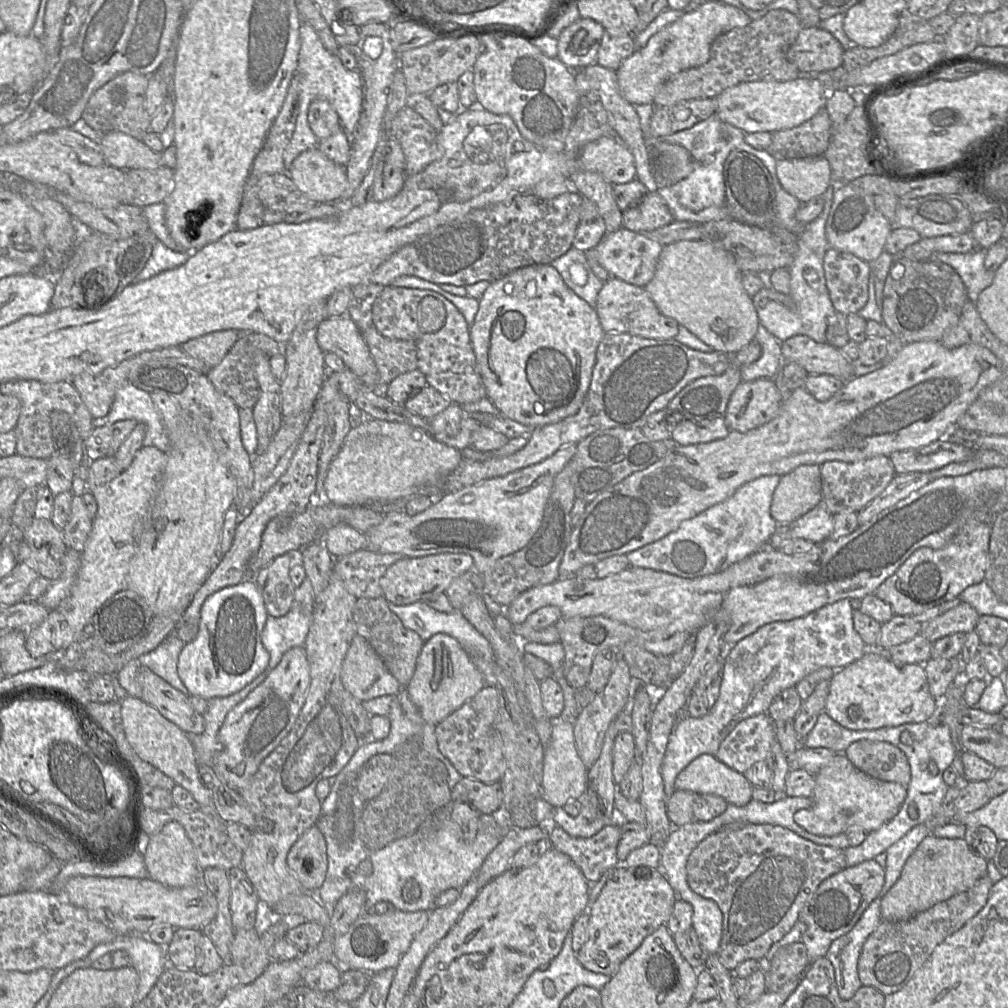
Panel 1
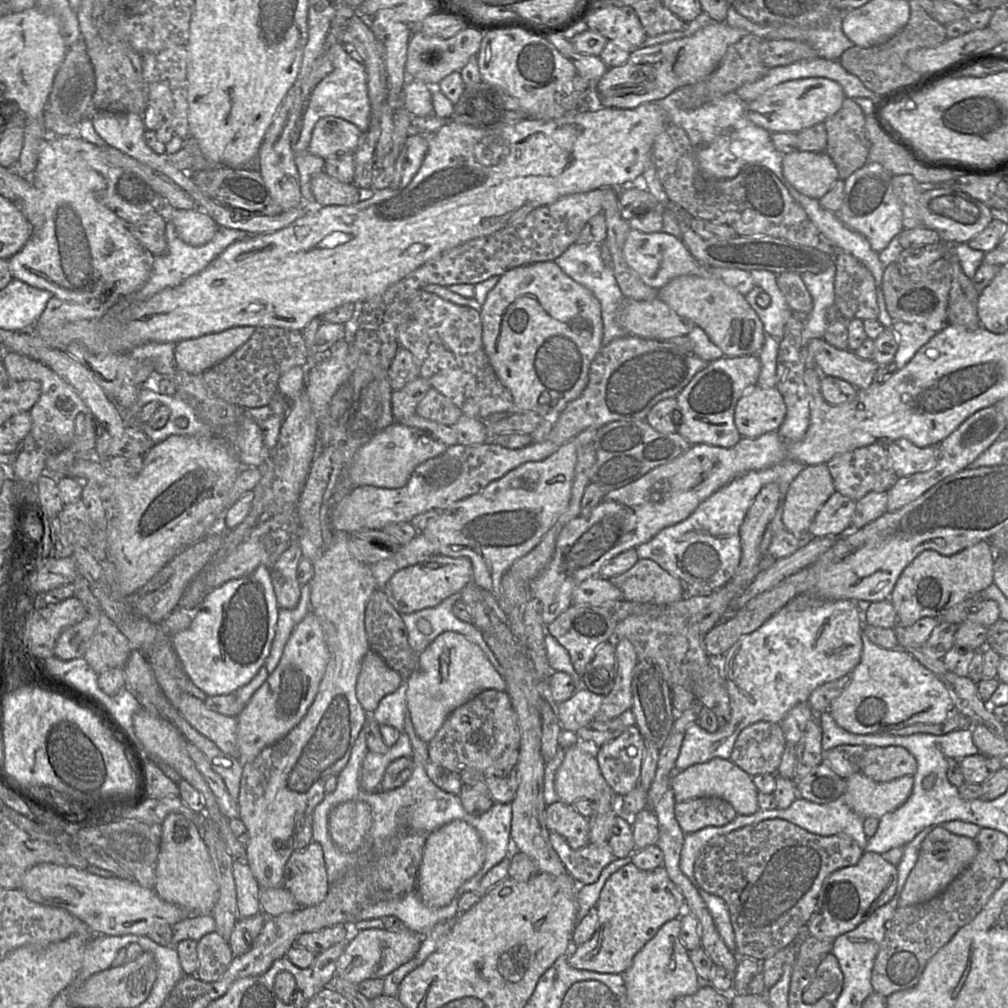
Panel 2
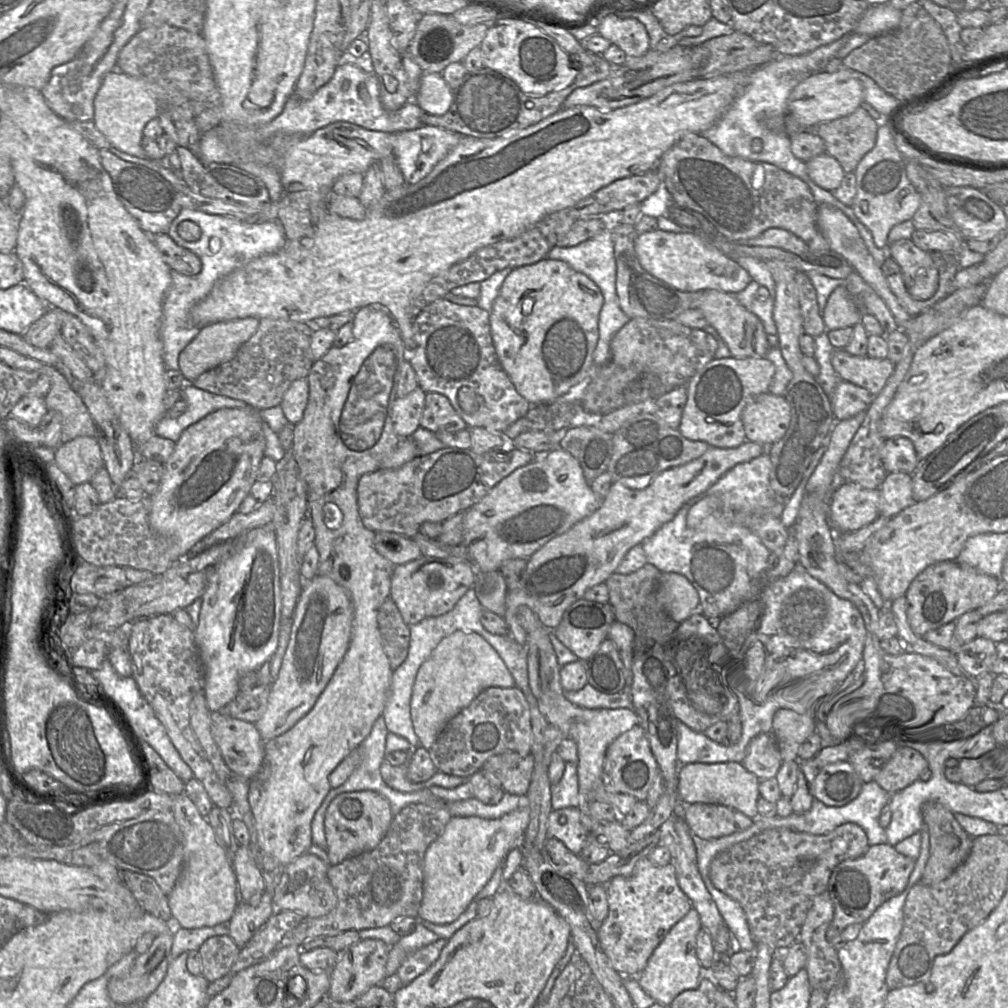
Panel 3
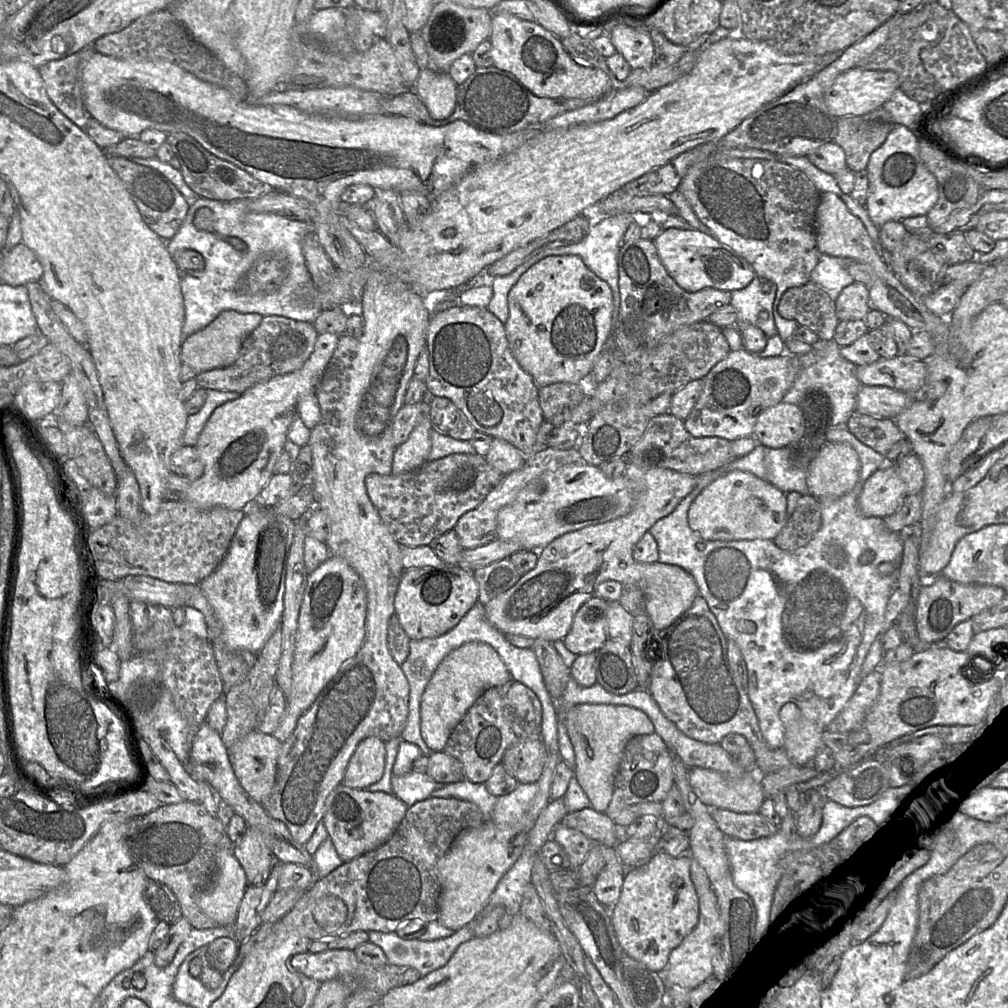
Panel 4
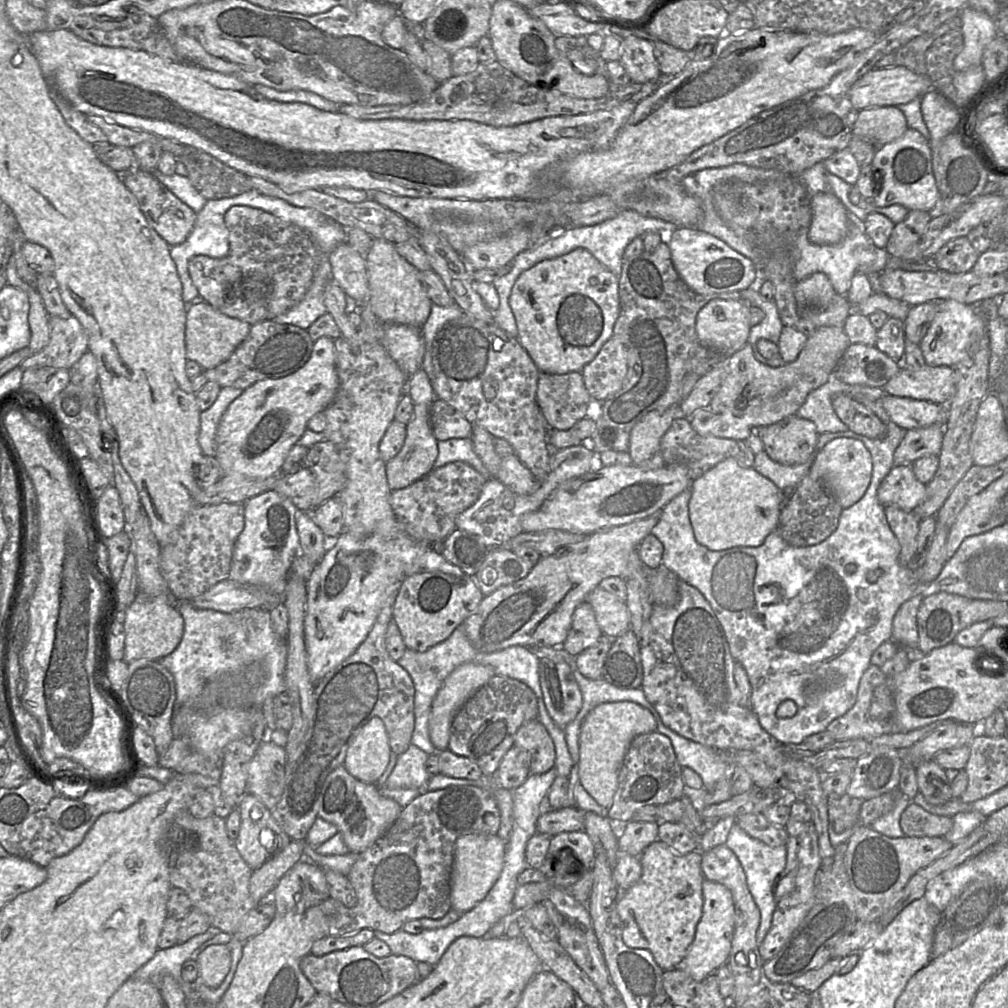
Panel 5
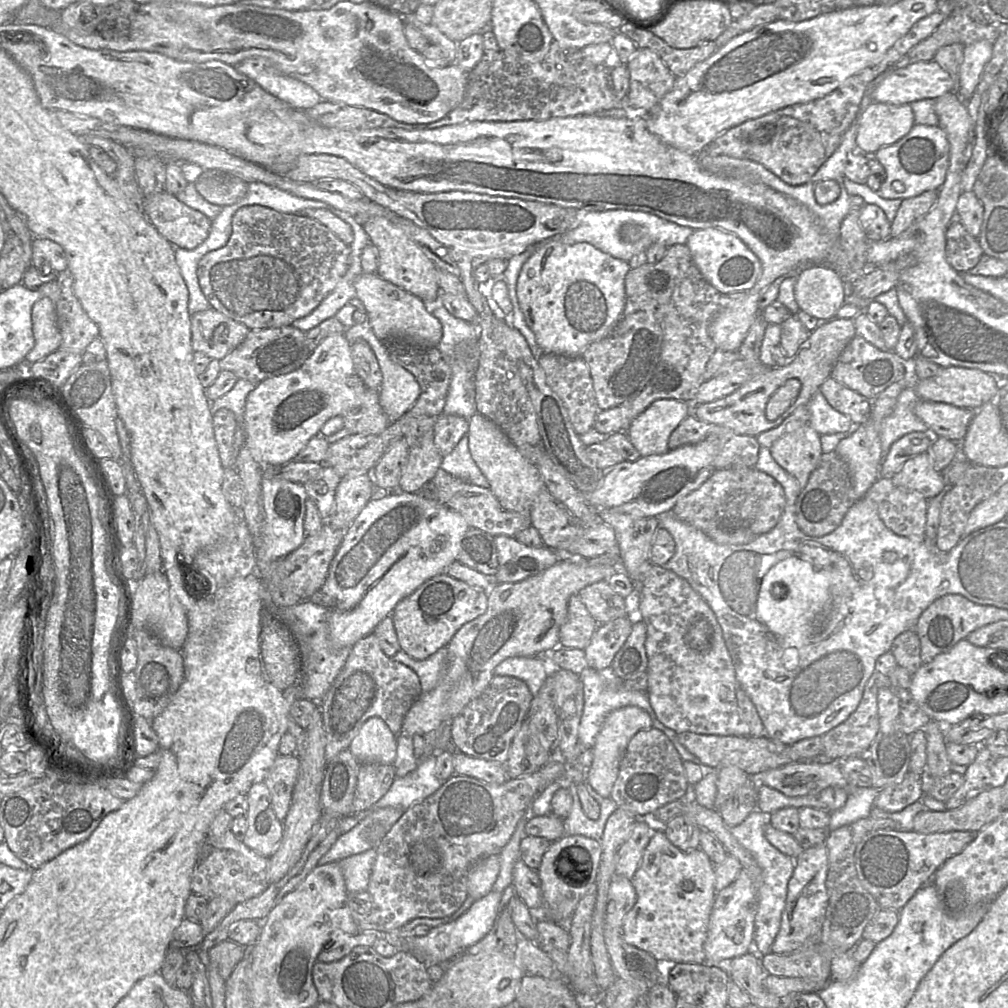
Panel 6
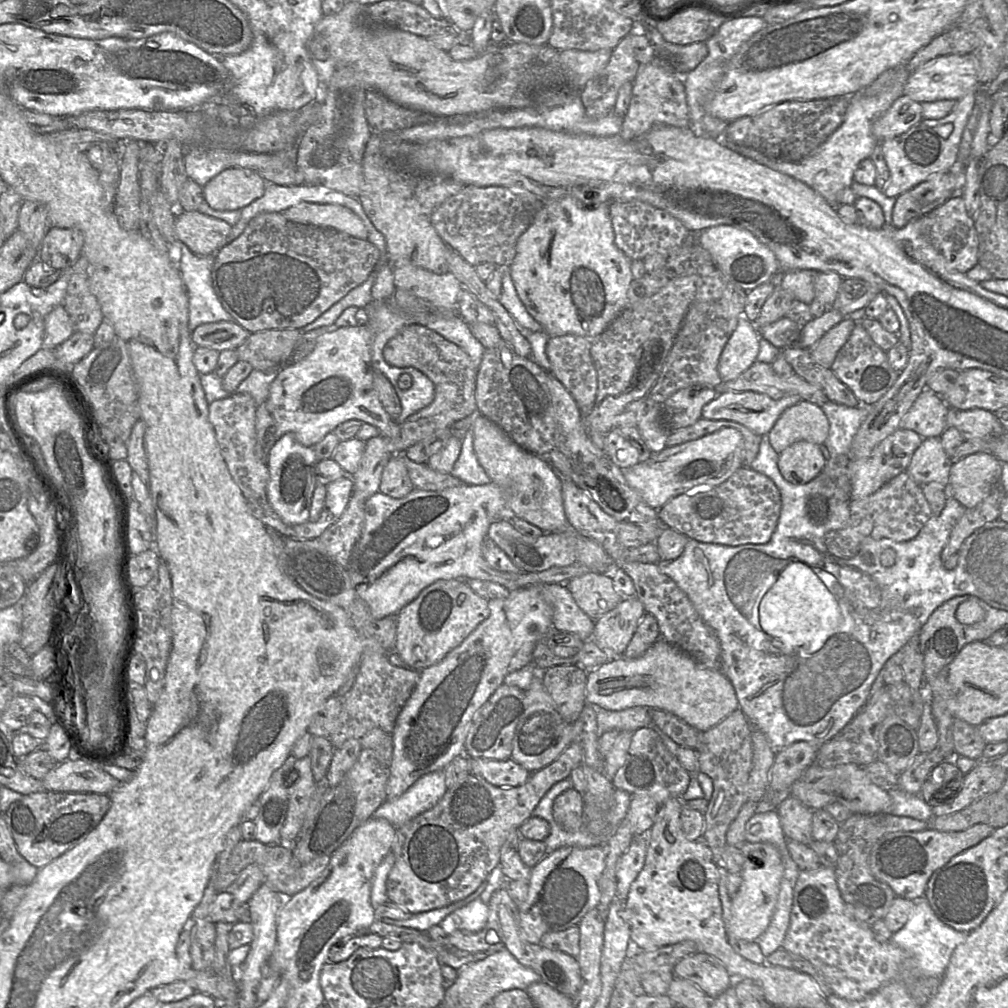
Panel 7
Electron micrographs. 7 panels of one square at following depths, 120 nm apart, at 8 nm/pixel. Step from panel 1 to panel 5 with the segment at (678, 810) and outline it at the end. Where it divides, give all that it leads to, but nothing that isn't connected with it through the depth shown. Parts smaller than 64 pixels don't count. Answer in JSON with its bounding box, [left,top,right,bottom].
[735,813,789,847]

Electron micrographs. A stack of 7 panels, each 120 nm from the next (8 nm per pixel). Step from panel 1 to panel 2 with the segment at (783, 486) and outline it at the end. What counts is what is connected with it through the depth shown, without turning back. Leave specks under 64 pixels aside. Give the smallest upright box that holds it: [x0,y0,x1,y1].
[782,464,834,544]

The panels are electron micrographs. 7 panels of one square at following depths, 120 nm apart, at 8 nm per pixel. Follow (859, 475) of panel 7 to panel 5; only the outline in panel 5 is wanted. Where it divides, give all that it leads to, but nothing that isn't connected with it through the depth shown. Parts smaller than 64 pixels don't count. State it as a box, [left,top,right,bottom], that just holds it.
[894,423,944,465]

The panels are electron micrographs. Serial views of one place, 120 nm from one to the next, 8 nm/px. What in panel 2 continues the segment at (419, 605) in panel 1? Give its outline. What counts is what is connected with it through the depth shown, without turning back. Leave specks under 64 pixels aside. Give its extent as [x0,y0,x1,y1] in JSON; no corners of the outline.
[400,592,504,678]

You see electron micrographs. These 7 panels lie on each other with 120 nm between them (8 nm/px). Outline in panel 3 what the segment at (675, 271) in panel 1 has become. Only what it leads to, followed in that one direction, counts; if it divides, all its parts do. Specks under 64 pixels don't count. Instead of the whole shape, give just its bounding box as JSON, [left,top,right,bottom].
[699,289,769,357]

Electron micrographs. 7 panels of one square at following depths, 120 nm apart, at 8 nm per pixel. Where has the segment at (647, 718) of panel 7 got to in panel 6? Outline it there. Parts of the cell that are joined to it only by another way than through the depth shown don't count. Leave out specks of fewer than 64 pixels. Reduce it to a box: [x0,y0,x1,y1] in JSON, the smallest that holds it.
[578,667,715,773]

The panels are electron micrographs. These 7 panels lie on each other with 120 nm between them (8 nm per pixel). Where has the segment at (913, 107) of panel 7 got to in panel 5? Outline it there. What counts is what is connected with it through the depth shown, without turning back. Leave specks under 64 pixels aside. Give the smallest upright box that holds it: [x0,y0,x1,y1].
[853,106,907,148]

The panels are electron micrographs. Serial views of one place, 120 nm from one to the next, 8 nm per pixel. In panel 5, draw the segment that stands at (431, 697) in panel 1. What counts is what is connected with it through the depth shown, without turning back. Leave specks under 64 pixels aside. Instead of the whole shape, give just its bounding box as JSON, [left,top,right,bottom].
[429,662,493,751]

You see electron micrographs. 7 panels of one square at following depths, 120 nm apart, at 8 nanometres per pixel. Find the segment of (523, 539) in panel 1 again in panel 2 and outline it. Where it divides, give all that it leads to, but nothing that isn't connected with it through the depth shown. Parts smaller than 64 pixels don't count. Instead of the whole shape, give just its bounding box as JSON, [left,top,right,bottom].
[418,456,577,615]

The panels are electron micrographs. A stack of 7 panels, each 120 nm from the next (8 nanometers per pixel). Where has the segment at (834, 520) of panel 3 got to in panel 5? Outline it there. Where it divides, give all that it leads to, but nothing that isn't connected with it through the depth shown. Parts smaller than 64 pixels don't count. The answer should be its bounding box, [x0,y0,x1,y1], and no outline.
[877,464,926,511]

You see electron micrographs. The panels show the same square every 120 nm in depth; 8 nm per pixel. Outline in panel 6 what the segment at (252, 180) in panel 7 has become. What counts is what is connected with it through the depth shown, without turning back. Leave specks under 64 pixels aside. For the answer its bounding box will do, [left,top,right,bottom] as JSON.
[195,171,248,207]

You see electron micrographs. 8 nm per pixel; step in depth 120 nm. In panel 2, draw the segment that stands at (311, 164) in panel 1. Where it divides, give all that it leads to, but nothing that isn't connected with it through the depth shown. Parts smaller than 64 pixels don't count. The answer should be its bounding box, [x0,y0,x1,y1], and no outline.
[311,171,360,206]

